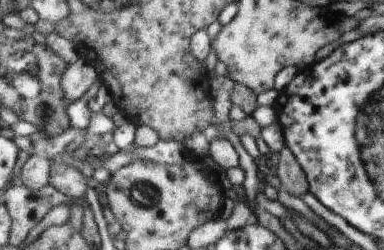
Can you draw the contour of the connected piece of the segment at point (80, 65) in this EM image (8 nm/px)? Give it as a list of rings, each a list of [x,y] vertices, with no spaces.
[[[84,58],[71,63],[62,76],[66,104],[85,99],[86,92],[98,82],[99,72]]]

